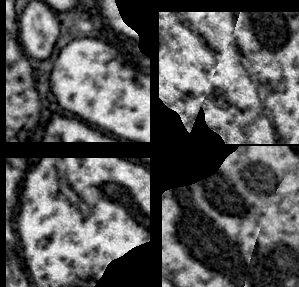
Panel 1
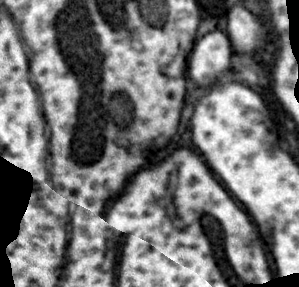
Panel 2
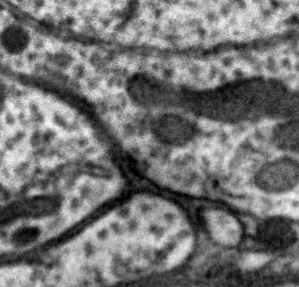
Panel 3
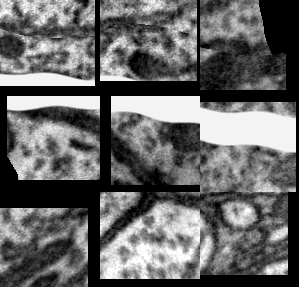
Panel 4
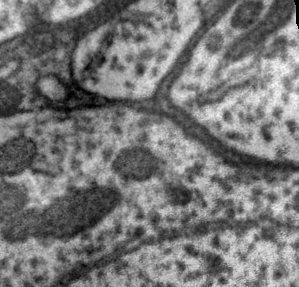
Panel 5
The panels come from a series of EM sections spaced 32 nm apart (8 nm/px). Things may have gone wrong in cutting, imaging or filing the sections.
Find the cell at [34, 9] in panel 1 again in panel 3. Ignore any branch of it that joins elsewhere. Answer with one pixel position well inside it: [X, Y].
[223, 226]

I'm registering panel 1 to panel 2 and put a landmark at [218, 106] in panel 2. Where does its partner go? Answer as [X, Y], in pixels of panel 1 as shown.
[67, 66]

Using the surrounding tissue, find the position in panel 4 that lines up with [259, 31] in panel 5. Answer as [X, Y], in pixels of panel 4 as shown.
[28, 271]

